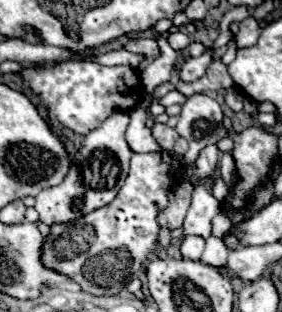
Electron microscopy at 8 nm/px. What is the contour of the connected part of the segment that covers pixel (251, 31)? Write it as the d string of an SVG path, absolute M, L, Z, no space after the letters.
M253 16L245 18L241 24L239 24L239 32L235 34L235 44L237 48L247 48L247 46L253 46L257 44L259 40L259 34L261 34L261 28L257 24L257 20Z

